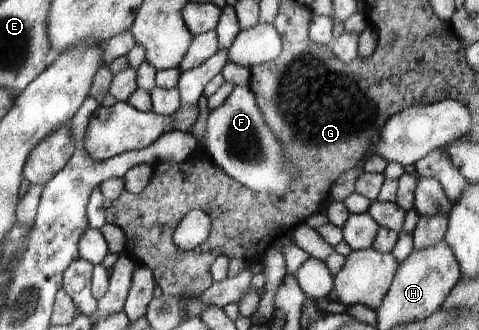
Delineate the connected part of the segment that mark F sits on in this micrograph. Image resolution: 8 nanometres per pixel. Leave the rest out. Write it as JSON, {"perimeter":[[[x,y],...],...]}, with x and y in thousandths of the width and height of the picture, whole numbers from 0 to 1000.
{"perimeter":[[[511,252],[491,261],[472,306],[438,339],[432,388],[418,427],[476,536],[491,539],[532,582],[547,588],[576,579],[578,591],[589,591],[618,542],[608,506],[593,512],[593,476],[585,458],[591,442],[551,367],[532,282]]]}

